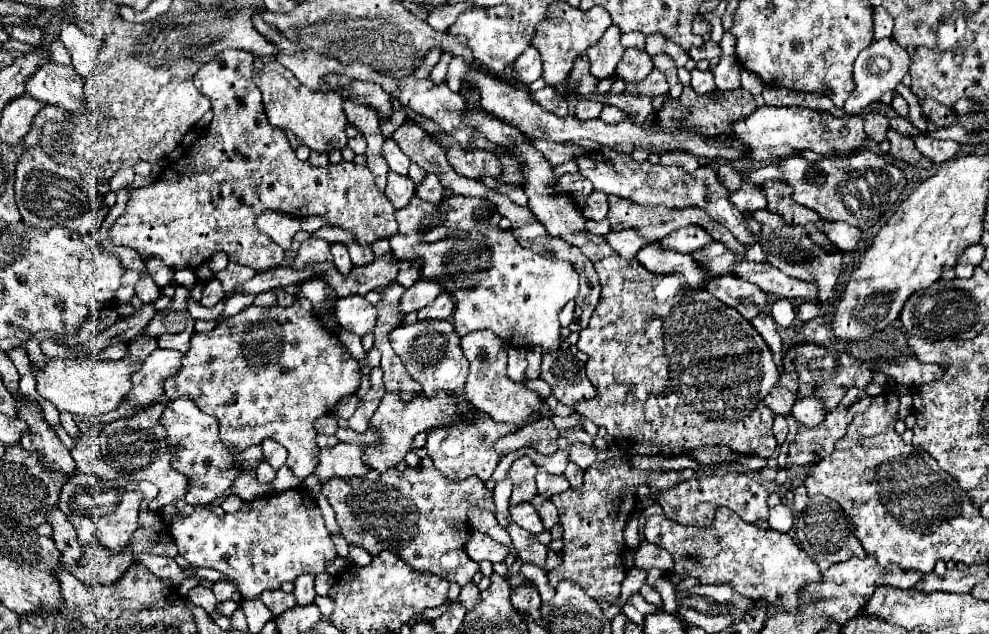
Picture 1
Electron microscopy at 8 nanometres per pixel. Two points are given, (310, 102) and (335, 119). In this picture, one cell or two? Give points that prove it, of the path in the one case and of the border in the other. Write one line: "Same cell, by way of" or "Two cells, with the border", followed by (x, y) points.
Same cell, by way of (325, 121)

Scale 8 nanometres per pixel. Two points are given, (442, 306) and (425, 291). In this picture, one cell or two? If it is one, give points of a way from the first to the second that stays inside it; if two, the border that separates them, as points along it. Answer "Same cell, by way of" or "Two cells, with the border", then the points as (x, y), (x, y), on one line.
Two cells, with the border (418, 311), (418, 309), (429, 305), (443, 292)

